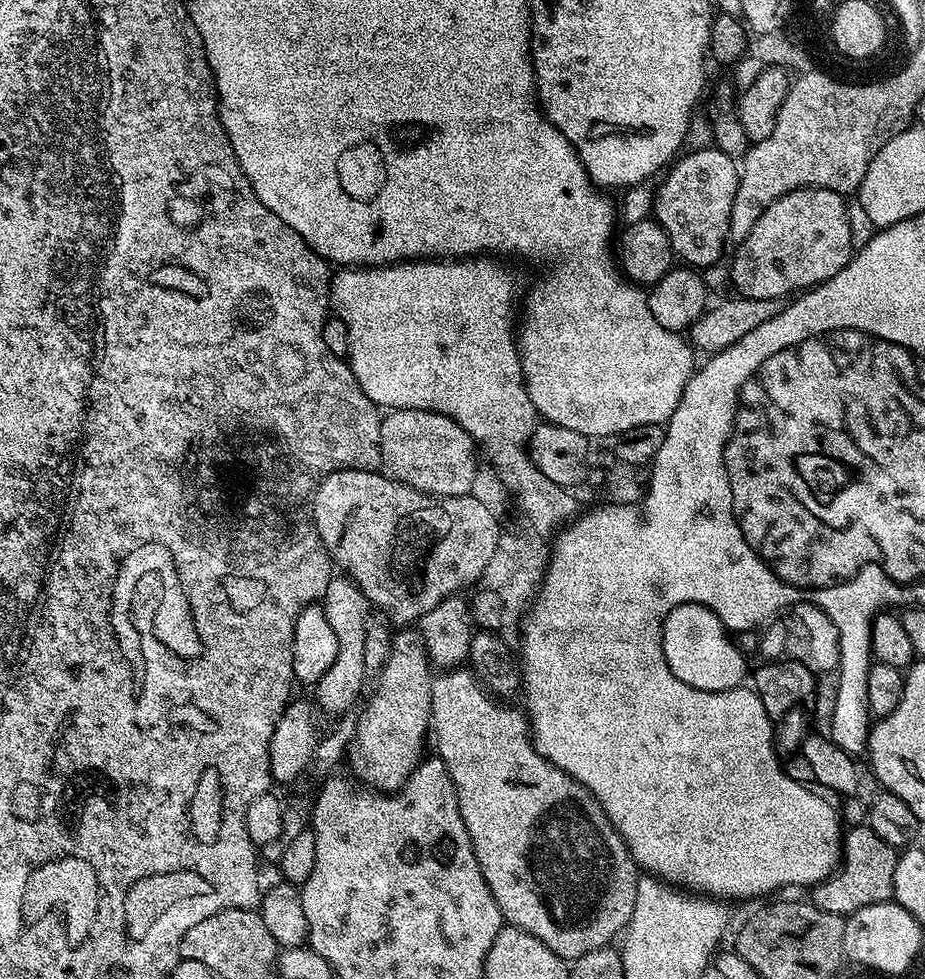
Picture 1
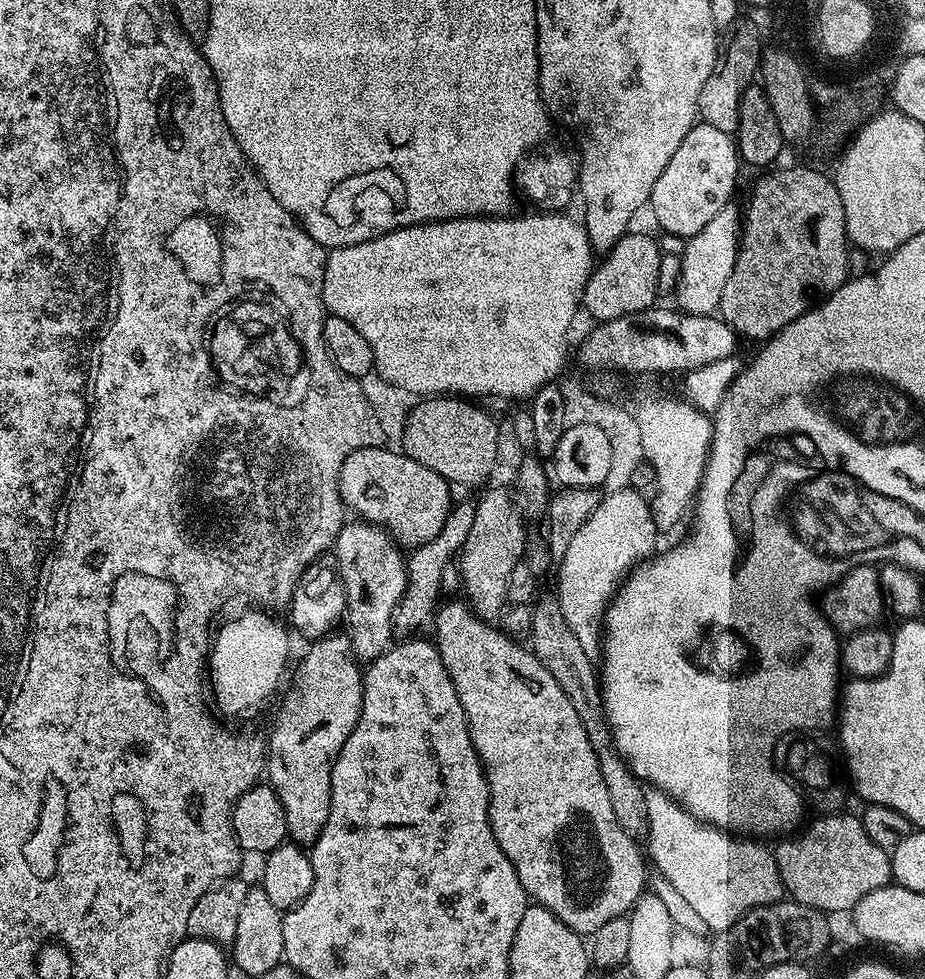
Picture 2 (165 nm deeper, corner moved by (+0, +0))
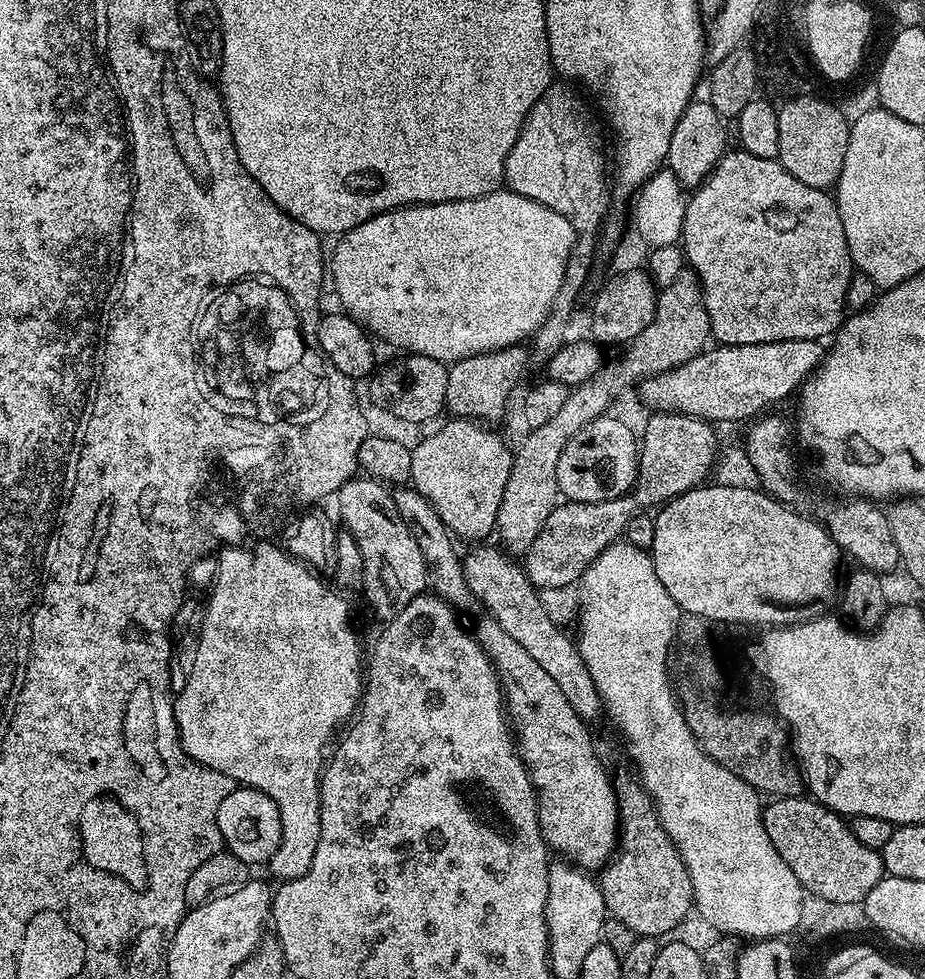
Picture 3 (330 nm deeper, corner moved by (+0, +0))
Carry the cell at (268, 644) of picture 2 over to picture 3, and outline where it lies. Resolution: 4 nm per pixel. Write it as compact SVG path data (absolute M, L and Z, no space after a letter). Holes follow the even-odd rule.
M256 542L251 546L228 546L221 551L224 553L220 556L220 569L216 572L216 581L212 584L208 605L204 608L204 625L200 628L200 641L197 642L196 653L192 656L192 669L188 672L188 681L185 682L184 689L175 697L174 707L176 729L185 754L210 770L218 770L218 774L226 774L231 780L236 781L237 785L266 794L272 799L274 806L278 806L278 814L282 818L282 842L278 842L278 850L274 850L266 868L277 876L277 881L283 882L302 878L302 874L310 870L310 862L314 862L314 853L318 851L320 777L326 763L326 753L333 743L332 735L340 727L343 729L357 715L362 703L366 683L366 648L360 645L360 636L352 629L352 612L348 609L347 598L344 597L347 595L337 591L329 581L328 585L324 581L327 579L311 564L297 560L279 543L276 543L277 545L264 543L268 542Z

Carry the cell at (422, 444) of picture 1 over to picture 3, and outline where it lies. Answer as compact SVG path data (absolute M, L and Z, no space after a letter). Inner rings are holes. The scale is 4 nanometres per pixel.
M512 344L496 352L483 352L470 358L455 361L449 367L449 382L444 390L447 411L453 417L467 417L479 422L494 422L504 412L516 383L530 368L530 352L527 347Z

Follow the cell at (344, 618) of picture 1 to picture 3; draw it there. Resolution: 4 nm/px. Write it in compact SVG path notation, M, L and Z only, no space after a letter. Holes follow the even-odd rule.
M360 474L340 487L334 497L340 503L343 527L358 542L362 550L364 586L362 595L368 599L370 607L376 611L380 622L393 620L406 606L429 587L428 563L414 542L414 534L408 524L402 522L398 506L394 506L392 492L381 481Z

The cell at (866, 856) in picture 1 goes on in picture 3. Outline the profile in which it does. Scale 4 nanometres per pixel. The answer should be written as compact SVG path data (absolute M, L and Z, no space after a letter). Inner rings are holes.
M785 796L776 798L771 801L772 804L763 809L764 825L766 826L766 834L770 834L770 842L774 842L774 850L778 850L778 854L782 854L782 862L786 862L786 866L790 866L790 870L794 870L794 878L798 878L798 882L804 888L807 895L817 895L818 898L824 898L828 902L848 902L863 904L864 900L870 894L870 890L874 890L874 886L878 886L878 882L884 879L886 873L884 871L884 857L881 853L870 850L870 846L862 846L862 842L858 842L858 838L854 838L849 821L841 816L839 812L831 812L825 804L817 804L811 798L804 796Z

